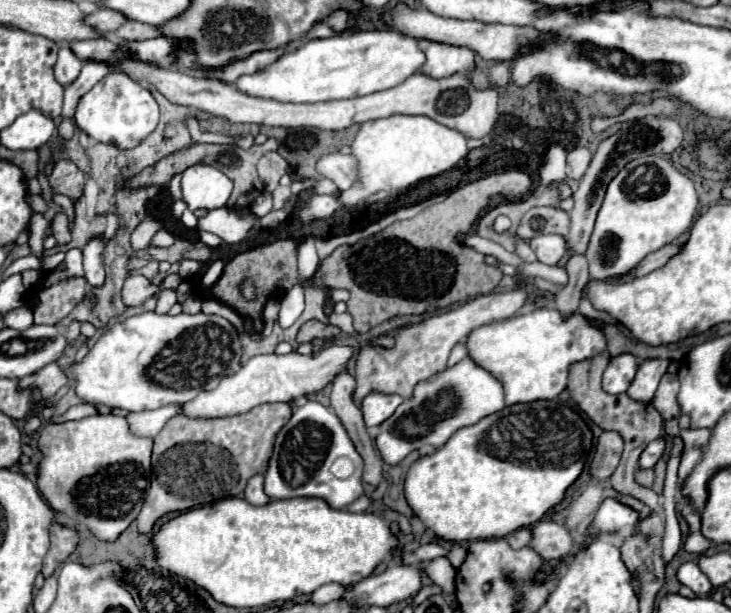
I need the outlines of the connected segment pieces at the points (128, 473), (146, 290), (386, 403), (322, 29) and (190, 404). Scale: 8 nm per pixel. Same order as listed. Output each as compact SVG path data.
M94 415L66 423L54 423L48 419L38 437L38 451L42 453L42 461L38 465L36 487L54 511L66 515L74 525L88 527L100 541L116 541L132 525L132 521L136 521L152 475L152 439L134 437L124 417Z
M128 275L122 285L122 301L126 307L142 305L156 293L156 287L142 275Z
M370 393L370 397L366 397L366 401L362 401L362 415L364 415L366 427L382 425L388 417L392 417L392 413L398 409L398 405L402 401L404 399L398 395L386 397L384 393Z
M318 23L318 25L314 25L314 29L310 29L306 39L322 39L322 37L332 37L332 35L334 33L326 23Z
M330 345L310 357L300 353L288 353L288 355L270 353L252 357L248 363L240 367L238 373L226 375L216 389L200 391L192 401L186 401L180 413L190 419L216 419L216 417L232 417L246 413L262 403L294 401L302 395L322 391L338 373L342 373L342 369L346 369L346 363L354 353L358 351L354 351L352 347Z

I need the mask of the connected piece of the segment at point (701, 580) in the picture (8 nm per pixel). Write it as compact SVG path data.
M684 563L680 569L678 569L678 581L686 587L690 587L698 597L706 597L710 595L712 591L712 585L708 581L708 577L700 571L698 563Z

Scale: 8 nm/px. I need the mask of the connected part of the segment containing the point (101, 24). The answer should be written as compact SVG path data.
M96 9L94 13L84 17L84 23L94 27L100 33L114 33L122 23L126 21L126 17L122 17L122 13L114 13L114 9Z

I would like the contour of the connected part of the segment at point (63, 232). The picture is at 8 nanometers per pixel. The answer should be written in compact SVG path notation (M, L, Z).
M58 213L50 225L52 235L56 237L58 245L66 245L68 243L68 219L64 213Z

